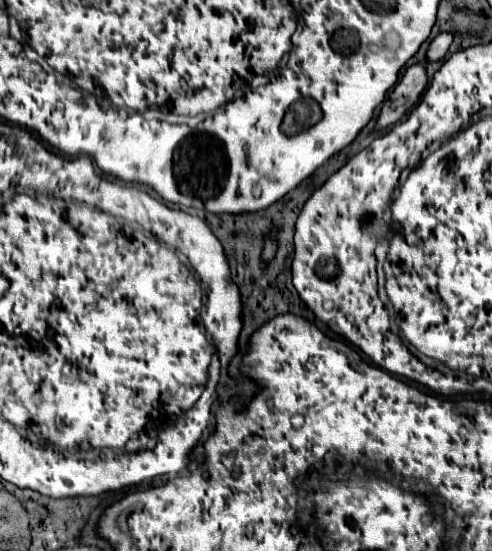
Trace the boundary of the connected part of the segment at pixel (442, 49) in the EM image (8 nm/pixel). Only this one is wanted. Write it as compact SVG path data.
M441 32L437 38L431 40L429 44L429 50L425 54L425 62L437 62L445 56L447 48L451 46L451 40L453 40L453 34L451 32Z

